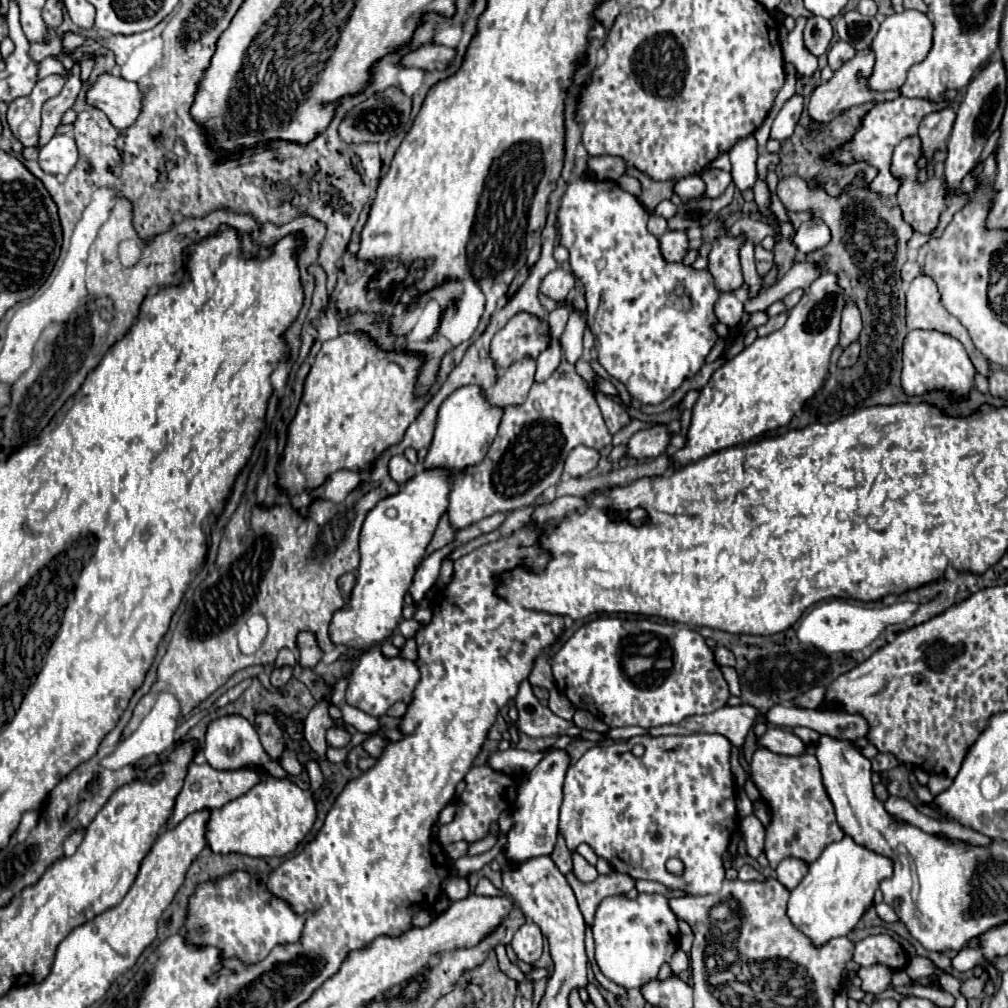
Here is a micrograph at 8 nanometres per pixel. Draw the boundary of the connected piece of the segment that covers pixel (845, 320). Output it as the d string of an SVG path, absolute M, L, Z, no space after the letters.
M846 300L846 306L842 310L842 324L840 324L840 346L846 348L848 344L856 342L862 330L862 318L860 310L854 302Z

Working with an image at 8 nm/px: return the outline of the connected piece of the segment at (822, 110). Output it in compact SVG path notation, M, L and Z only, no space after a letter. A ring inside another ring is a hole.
M862 50L852 58L852 62L846 62L840 70L836 70L834 76L828 82L822 82L812 92L812 98L810 98L810 104L808 104L810 118L816 124L830 124L836 116L840 116L844 110L848 110L852 106L860 106L860 104L866 104L866 102L872 102L872 100L894 100L894 98L898 98L900 90L890 90L890 92L868 90L866 78L868 78L868 74L872 74L872 62L874 62L872 52Z

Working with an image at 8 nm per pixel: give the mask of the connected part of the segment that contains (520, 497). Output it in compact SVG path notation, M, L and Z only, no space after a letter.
M562 360L546 382L532 386L528 400L522 406L510 406L504 410L498 434L486 458L456 474L448 498L450 526L462 530L494 512L510 512L530 506L560 478L568 450L578 444L600 450L610 446L610 442L612 434L602 420L594 394L574 372L574 364Z

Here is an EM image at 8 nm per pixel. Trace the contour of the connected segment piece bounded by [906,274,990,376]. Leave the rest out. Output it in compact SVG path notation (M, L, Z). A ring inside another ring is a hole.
M926 274L916 276L916 278L912 280L908 292L906 292L906 326L908 326L908 330L924 328L924 330L940 330L940 332L944 332L944 334L952 334L952 336L958 338L958 340L962 342L962 346L966 348L966 352L968 352L968 356L970 356L974 368L976 368L980 374L984 374L984 376L990 374L990 372L988 372L988 360L982 356L980 350L976 350L976 346L972 344L972 338L970 338L968 330L960 324L960 320L954 318L952 314L948 314L948 310L944 310L944 306L940 306L938 288L936 288L934 280L932 280L930 276L926 276Z

